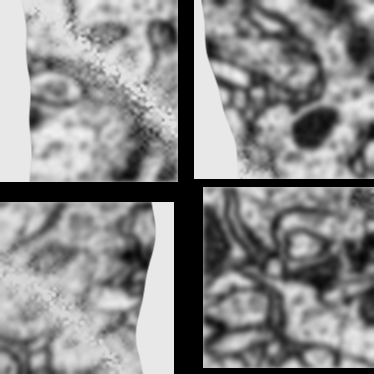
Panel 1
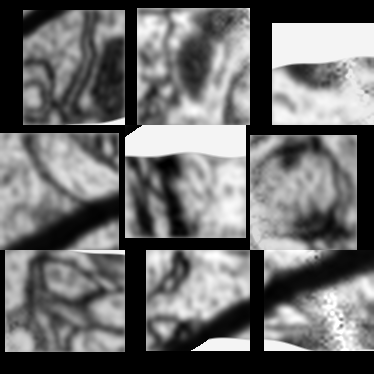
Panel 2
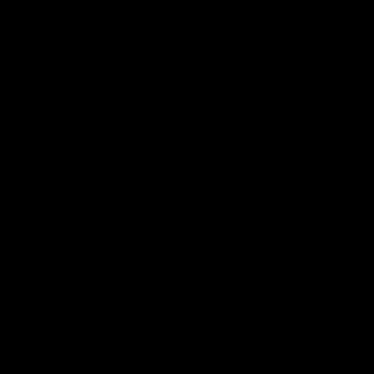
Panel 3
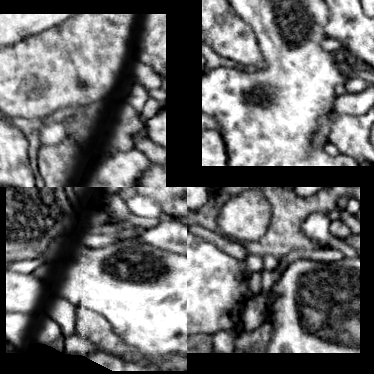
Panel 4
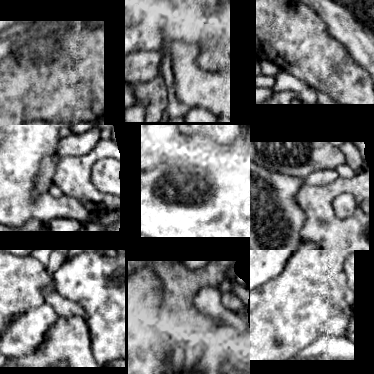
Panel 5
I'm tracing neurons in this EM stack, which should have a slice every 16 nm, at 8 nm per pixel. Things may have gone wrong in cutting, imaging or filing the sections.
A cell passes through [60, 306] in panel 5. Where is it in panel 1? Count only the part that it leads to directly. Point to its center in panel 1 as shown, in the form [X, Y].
[264, 157]

